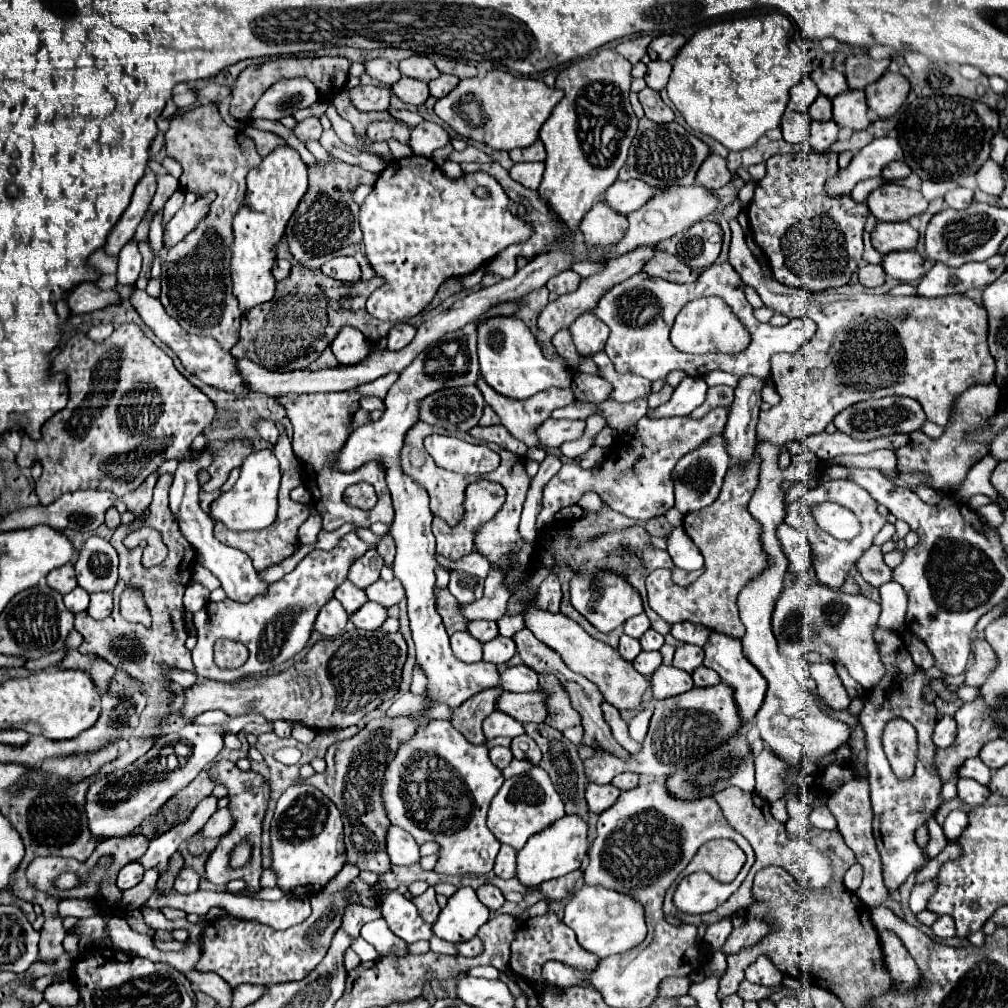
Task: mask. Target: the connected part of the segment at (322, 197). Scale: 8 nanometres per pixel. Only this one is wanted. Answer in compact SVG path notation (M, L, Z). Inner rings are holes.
M321 161L309 165L309 189L303 195L299 207L291 215L285 229L285 239L295 261L305 263L313 257L333 253L341 247L361 241L359 229L359 205L351 199L351 189L357 185L373 185L377 173L365 171L357 165L347 165L341 161Z

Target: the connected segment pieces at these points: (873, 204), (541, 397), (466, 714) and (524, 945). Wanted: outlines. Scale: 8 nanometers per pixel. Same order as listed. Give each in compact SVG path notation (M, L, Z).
M887 183L875 189L867 199L869 211L879 221L907 221L913 215L921 215L927 209L927 199L921 191L913 191L895 183Z
M479 377L475 385L477 385L477 389L483 393L487 405L491 405L493 411L499 415L501 425L503 425L513 437L525 441L525 445L529 445L529 447L539 445L539 443L535 441L535 437L533 437L531 429L535 429L535 425L541 425L557 407L563 407L563 405L575 401L571 389L555 389L555 387L551 387L551 389L547 389L547 391L541 391L539 395L535 393L533 397L527 397L527 399L511 399L511 397L505 397L505 395L501 395L501 393L497 393L495 389L487 387L487 381L483 381L483 377Z
M489 687L483 689L479 693L475 693L473 697L469 697L467 701L463 701L459 707L451 709L451 725L469 741L475 745L483 745L485 737L483 737L483 729L481 723L485 721L485 717L497 709L497 699L503 695L503 687Z
M553 911L545 913L543 917L531 917L527 919L521 929L517 931L517 937L515 941L511 943L511 959L509 959L509 969L517 975L521 975L523 979L531 981L533 985L537 985L539 989L545 989L545 981L539 977L539 969L545 961L549 959L555 959L555 961L563 961L567 965L573 965L577 969L593 969L599 959L591 953L587 953L575 939L575 933L563 923L557 919L557 915Z

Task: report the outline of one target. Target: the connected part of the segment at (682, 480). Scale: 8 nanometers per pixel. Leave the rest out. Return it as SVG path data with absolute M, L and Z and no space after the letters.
M723 433L719 435L711 435L701 447L693 449L691 453L685 453L675 469L673 469L673 485L675 485L675 509L681 511L683 515L689 511L697 511L703 509L707 505L711 505L723 485L723 477L729 471L729 451L727 451L727 439L723 437Z

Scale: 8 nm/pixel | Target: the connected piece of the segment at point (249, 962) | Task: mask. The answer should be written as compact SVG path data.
M347 889L337 895L327 895L323 891L315 893L311 897L313 913L301 925L295 925L285 931L275 931L257 921L235 919L231 915L207 923L205 949L201 953L197 969L215 971L231 987L237 987L241 983L275 985L303 979L311 969L321 963L335 931L341 925L341 917L345 913L345 893Z

